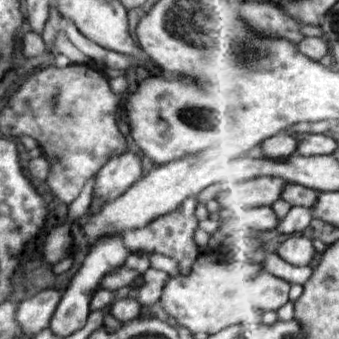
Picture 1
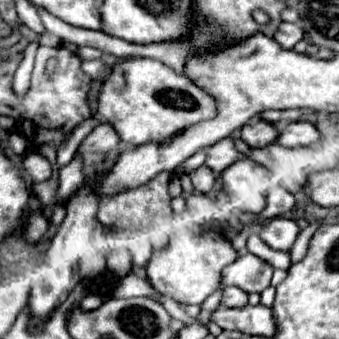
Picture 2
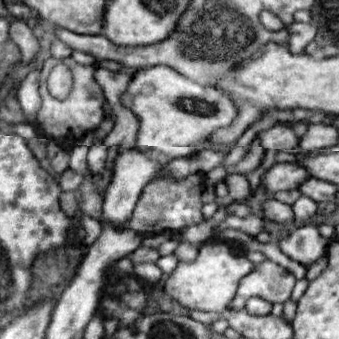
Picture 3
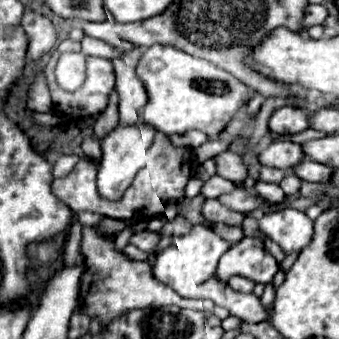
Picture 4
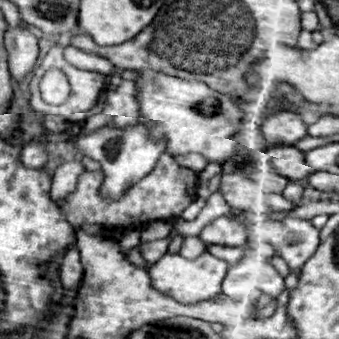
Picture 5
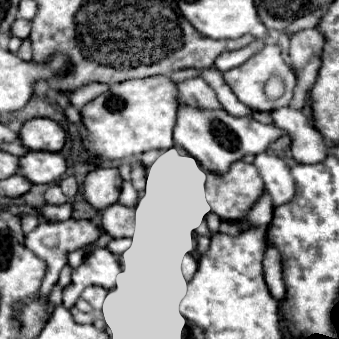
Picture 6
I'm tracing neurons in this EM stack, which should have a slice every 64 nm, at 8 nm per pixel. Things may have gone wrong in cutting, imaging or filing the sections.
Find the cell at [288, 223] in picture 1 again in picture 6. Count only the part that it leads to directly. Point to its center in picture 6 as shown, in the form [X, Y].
[53, 196]

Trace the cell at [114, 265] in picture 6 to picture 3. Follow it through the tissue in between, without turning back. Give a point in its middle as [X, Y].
[270, 281]

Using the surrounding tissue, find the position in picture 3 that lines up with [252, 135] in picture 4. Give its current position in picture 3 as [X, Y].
[263, 157]

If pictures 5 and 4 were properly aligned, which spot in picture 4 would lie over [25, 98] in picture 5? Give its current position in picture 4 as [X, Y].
[42, 86]

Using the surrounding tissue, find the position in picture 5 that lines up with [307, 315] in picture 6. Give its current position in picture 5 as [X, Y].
[37, 321]

